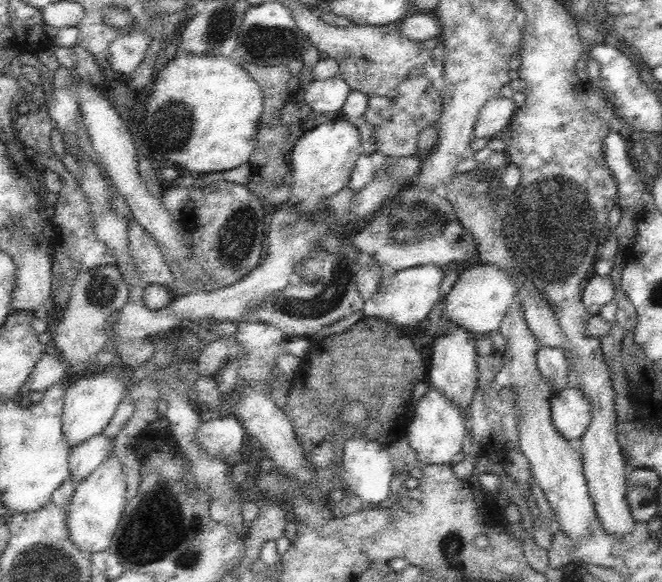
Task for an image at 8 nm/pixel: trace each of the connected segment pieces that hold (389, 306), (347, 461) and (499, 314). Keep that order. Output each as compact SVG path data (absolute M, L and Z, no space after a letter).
M432 264L405 268L394 272L390 278L382 276L375 294L363 305L363 316L382 318L400 326L414 326L424 320L440 299L440 282L444 278L442 269Z
M365 436L348 438L344 444L341 464L342 482L348 486L348 491L352 491L362 502L378 504L391 494L393 464L385 445L381 445L378 441L368 440Z
M478 263L460 272L446 295L443 311L450 322L464 327L476 336L486 335L493 330L499 330L502 318L516 300L519 300L516 285L508 271L492 264Z

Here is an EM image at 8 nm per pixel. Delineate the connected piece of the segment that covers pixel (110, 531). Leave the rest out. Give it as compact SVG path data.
M110 454L84 480L77 484L72 504L68 508L68 531L72 543L90 554L106 551L116 534L128 502L128 485L122 463Z

